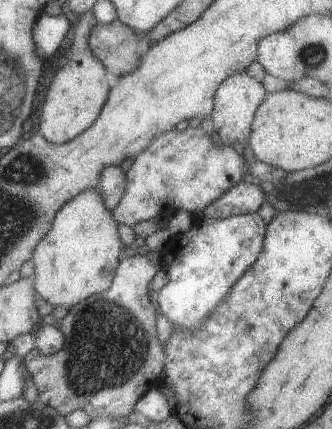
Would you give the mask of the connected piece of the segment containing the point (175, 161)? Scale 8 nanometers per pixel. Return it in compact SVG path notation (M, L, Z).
M199 126L186 127L180 132L174 128L156 135L150 144L133 159L131 166L125 170L124 194L111 212L118 225L124 224L130 228L136 223L153 219L157 214L161 217L167 217L176 209L196 214L220 198L231 186L242 181L244 173L252 175L255 181L264 182L266 180L273 185L287 177L287 173L282 169L274 168L258 160L250 166L246 166L243 157L239 156L230 145L214 146L210 137L202 132Z

